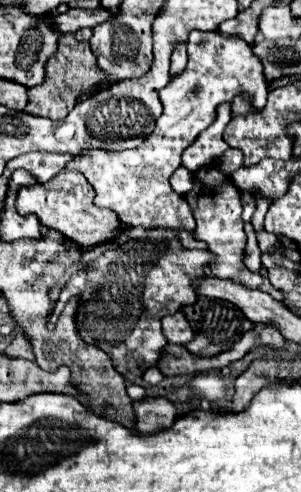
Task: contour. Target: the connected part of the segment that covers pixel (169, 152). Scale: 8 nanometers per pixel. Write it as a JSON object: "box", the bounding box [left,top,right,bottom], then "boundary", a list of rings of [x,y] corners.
{"box":[64,32,268,248],"boundary":[[[192,32],[188,38],[188,66],[180,76],[172,78],[164,90],[160,90],[164,112],[144,142],[138,148],[124,152],[104,152],[98,148],[80,152],[64,170],[78,170],[84,174],[96,192],[94,204],[114,210],[122,224],[146,230],[158,226],[184,228],[180,230],[180,242],[184,248],[206,248],[204,242],[192,236],[196,228],[192,210],[184,204],[184,196],[172,190],[170,176],[182,164],[180,156],[184,148],[188,148],[196,136],[214,122],[216,108],[222,102],[230,104],[234,96],[248,96],[248,100],[252,100],[252,112],[260,112],[266,106],[268,86],[262,74],[262,64],[252,54],[252,46],[240,38],[224,38],[218,32]]]}

